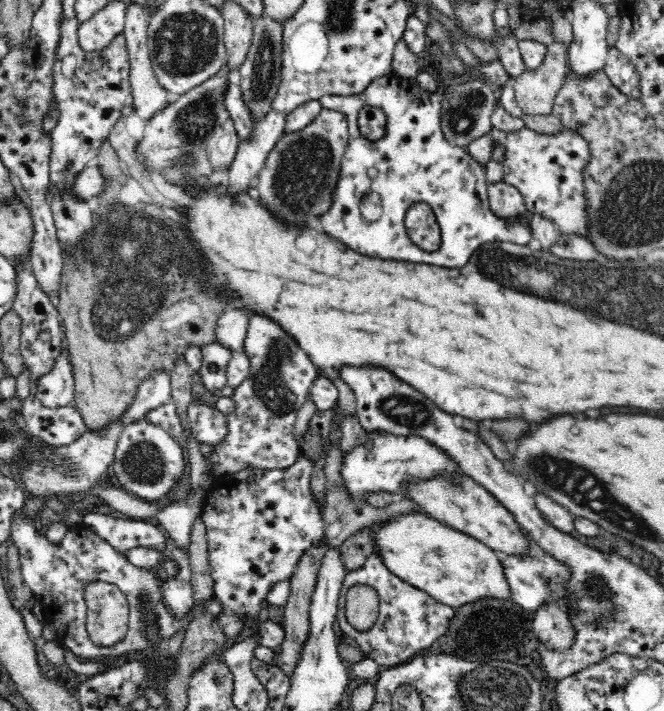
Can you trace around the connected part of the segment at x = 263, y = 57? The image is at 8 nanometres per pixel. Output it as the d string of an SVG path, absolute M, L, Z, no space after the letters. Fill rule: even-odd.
M262 15L253 26L253 40L247 52L246 61L239 68L241 82L239 88L248 113L252 115L255 124L262 122L270 112L272 102L277 96L281 82L282 61L282 30L283 24Z

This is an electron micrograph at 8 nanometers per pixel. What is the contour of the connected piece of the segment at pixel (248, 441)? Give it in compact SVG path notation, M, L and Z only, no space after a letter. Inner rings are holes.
M252 312L249 316L247 336L243 346L250 368L248 376L234 390L235 409L227 415L227 437L224 446L213 450L210 460L214 463L214 478L236 472L244 466L252 468L288 468L295 463L296 456L302 450L293 435L298 411L306 402L311 386L318 376L316 367L310 361L308 353L300 348L294 337L290 336L279 322L269 316Z

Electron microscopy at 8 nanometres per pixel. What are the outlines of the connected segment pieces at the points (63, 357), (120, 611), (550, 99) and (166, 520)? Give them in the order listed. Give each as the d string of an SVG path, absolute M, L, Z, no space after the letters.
M64 341L64 350L60 353L60 356L56 359L56 364L51 368L51 371L44 376L41 376L37 382L37 399L46 408L60 408L60 406L70 406L73 402L74 396L74 377L72 376L72 365L70 365L70 359L68 359L68 350L65 348L66 344Z
M91 581L84 587L83 597L87 607L85 627L92 642L98 646L106 647L120 643L130 626L126 595L112 584L103 581Z
M554 40L547 46L544 64L538 70L527 70L521 76L510 77L518 106L524 115L550 115L556 96L568 80L567 47Z
M190 490L159 510L152 519L154 523L164 526L175 548L187 554L190 554L192 546L192 525L196 517L201 514L200 502L202 502L202 491Z

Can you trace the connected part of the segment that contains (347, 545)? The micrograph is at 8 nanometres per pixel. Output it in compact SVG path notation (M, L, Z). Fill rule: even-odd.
M374 527L360 528L358 532L354 532L353 536L343 542L341 545L342 559L344 559L348 572L362 568L368 556L376 551L376 539L374 539L376 531Z

